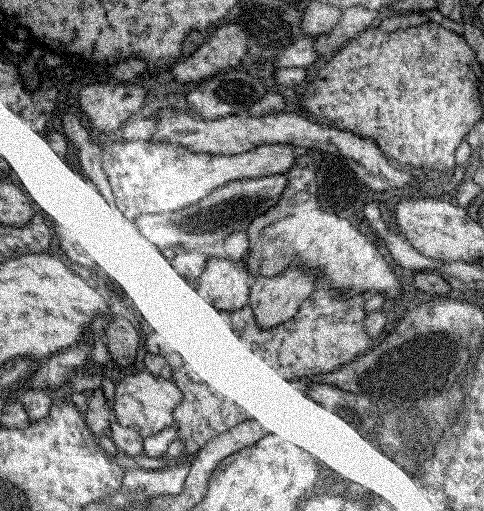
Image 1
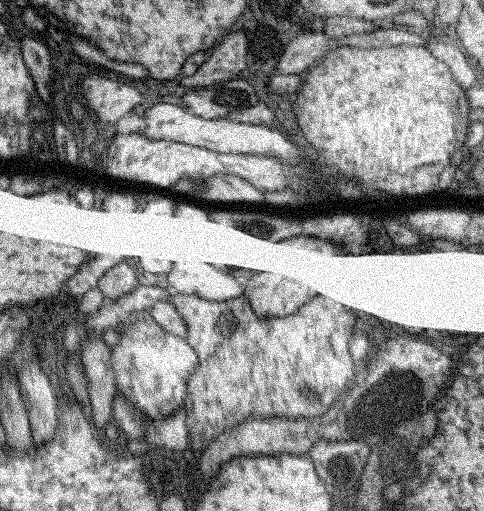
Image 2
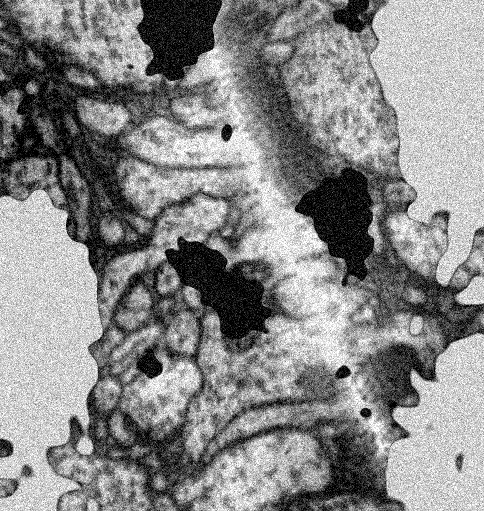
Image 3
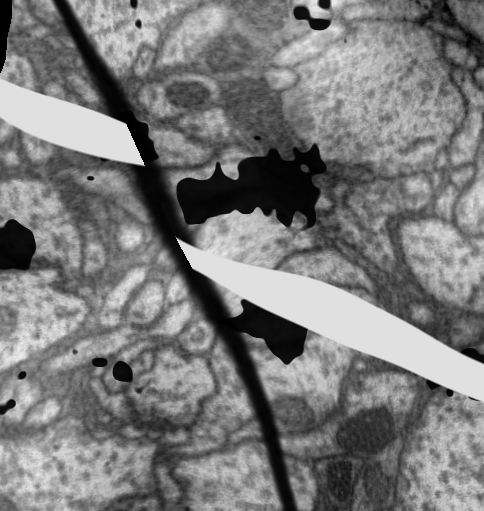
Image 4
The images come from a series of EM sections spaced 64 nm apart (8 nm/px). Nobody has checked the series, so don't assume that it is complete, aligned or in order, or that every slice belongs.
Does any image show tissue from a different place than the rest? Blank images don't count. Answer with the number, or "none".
none

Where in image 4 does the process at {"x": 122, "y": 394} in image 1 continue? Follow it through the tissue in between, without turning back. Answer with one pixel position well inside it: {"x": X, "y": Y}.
{"x": 167, "y": 393}

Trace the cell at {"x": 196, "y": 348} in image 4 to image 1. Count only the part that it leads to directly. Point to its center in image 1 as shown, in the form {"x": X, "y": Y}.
{"x": 155, "y": 365}

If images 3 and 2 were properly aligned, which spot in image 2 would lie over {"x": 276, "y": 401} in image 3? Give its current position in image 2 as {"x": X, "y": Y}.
{"x": 275, "y": 415}

